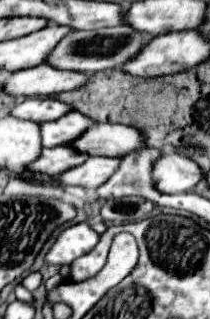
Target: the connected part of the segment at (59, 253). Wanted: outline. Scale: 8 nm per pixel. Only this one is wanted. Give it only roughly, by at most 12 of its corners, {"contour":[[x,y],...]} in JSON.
{"contour":[[88,222],[66,228],[46,254],[50,264],[72,264],[100,234]]}

